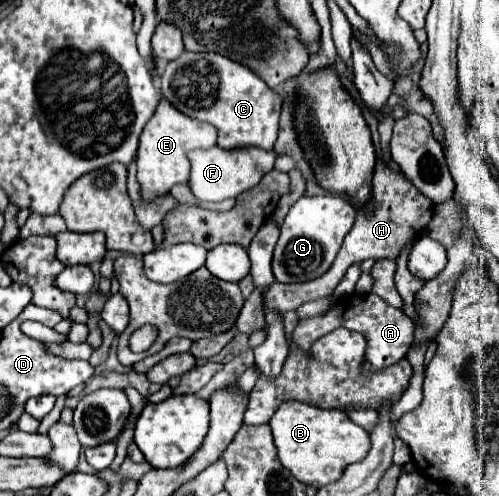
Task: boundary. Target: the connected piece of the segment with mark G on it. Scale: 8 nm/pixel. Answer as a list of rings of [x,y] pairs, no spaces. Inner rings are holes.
[[[314,195],[300,197],[288,211],[282,233],[272,257],[272,273],[280,283],[300,283],[320,277],[330,269],[342,247],[344,237],[352,229],[356,219],[356,207],[342,197],[334,195]]]

